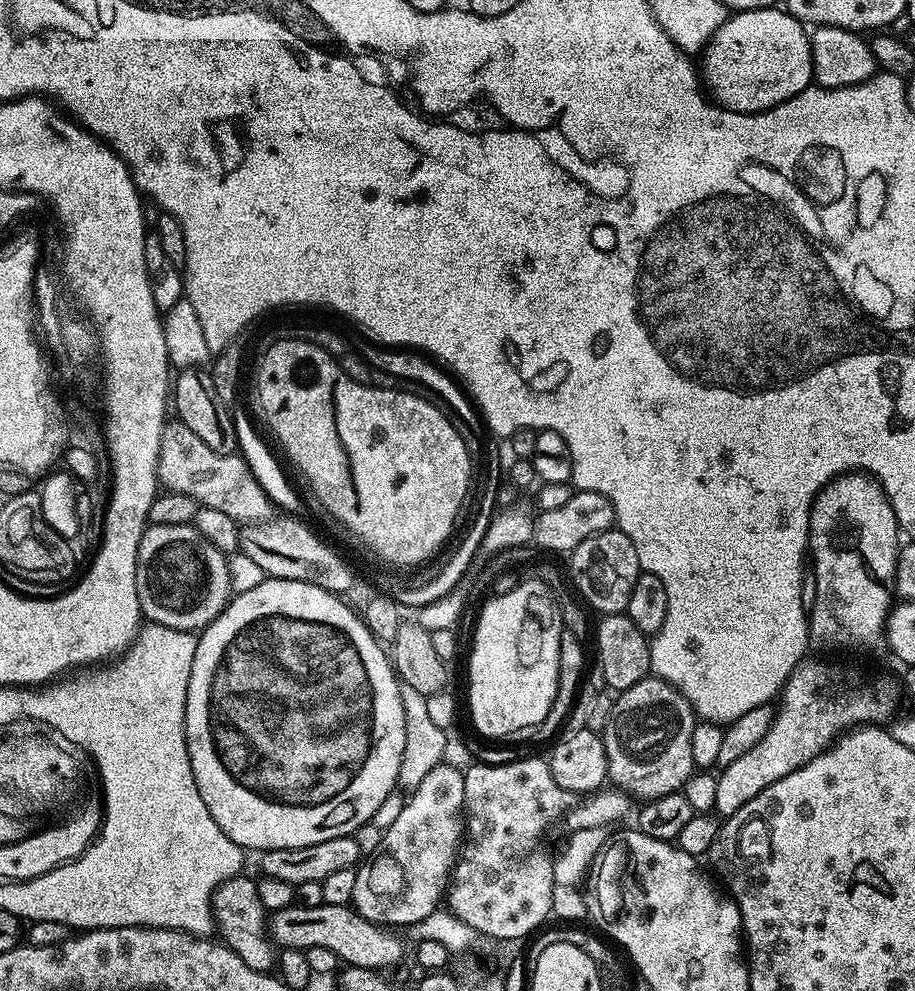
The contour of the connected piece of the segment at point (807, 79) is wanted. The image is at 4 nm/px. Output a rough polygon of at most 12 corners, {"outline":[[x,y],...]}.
{"outline":[[780,6],[729,15],[702,53],[721,108],[765,112],[813,83]]}

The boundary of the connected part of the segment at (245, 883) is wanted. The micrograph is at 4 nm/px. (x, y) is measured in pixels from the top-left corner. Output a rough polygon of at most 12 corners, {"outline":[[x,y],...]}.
{"outline":[[253,877],[212,896],[219,939],[250,970],[271,973],[278,952]]}

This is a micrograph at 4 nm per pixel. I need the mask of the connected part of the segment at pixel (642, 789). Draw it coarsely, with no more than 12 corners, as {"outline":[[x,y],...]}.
{"outline":[[645,678],[613,699],[608,780],[644,802],[694,771],[698,717]]}

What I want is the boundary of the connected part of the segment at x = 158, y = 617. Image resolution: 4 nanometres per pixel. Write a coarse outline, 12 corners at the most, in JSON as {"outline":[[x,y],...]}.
{"outline":[[149,524],[145,621],[193,634],[234,595],[228,556],[192,524]]}

